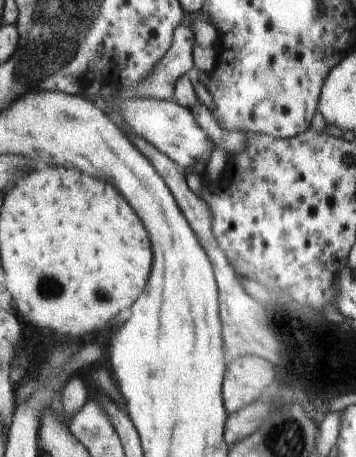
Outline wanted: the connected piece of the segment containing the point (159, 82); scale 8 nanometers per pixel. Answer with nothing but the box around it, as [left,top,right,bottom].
[117,25,195,101]

